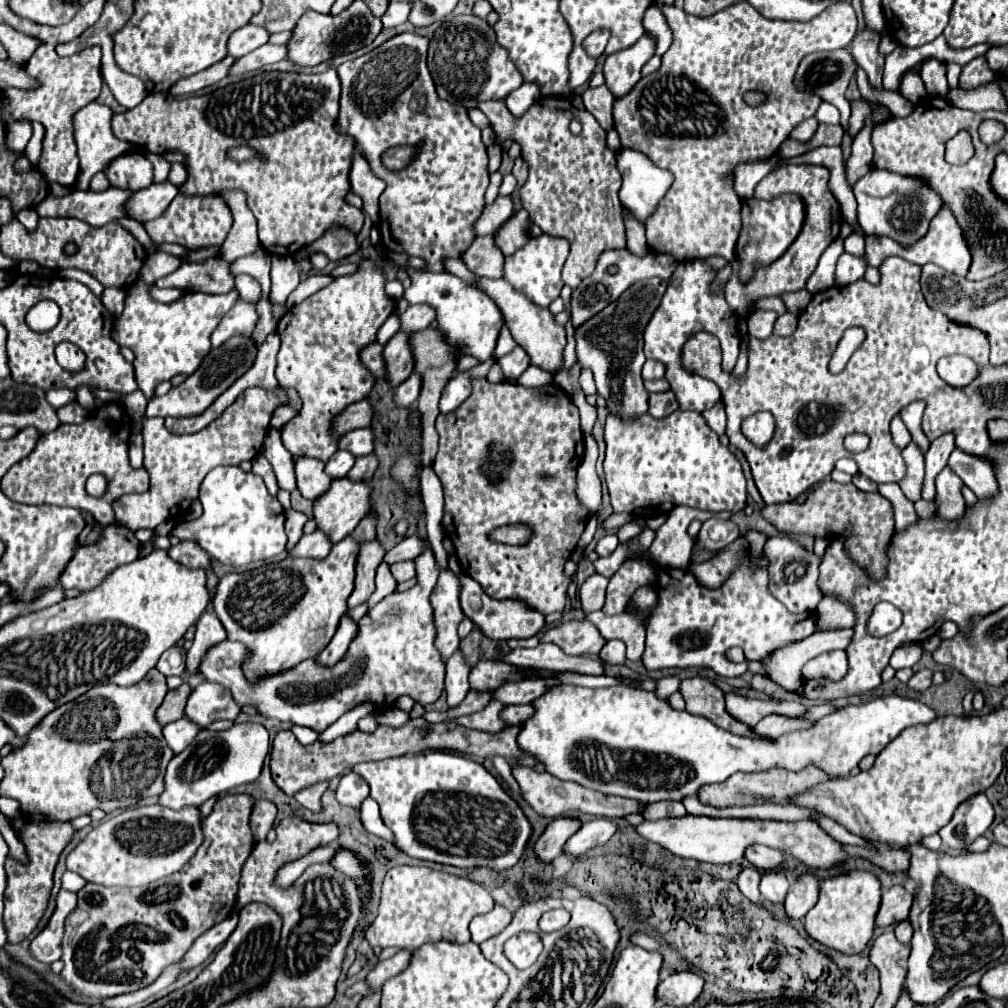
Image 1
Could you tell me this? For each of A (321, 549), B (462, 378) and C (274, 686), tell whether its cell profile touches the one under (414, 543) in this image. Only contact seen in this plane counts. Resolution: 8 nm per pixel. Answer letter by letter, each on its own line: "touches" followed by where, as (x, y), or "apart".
A: apart
B: apart
C: touches (420, 550)

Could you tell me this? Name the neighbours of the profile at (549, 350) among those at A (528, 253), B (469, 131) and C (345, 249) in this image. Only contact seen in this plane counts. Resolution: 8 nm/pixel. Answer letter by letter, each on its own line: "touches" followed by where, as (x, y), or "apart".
A: touches (523, 294)
B: touches (450, 258)
C: apart

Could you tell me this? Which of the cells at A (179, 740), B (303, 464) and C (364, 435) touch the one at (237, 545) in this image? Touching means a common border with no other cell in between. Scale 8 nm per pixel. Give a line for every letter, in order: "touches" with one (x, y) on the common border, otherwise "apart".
A: apart
B: apart
C: apart

